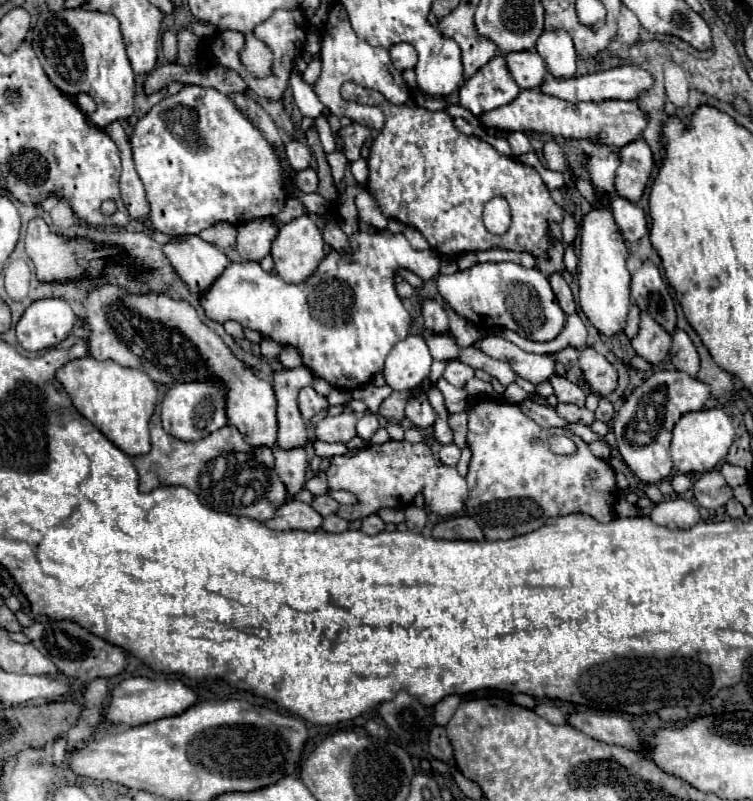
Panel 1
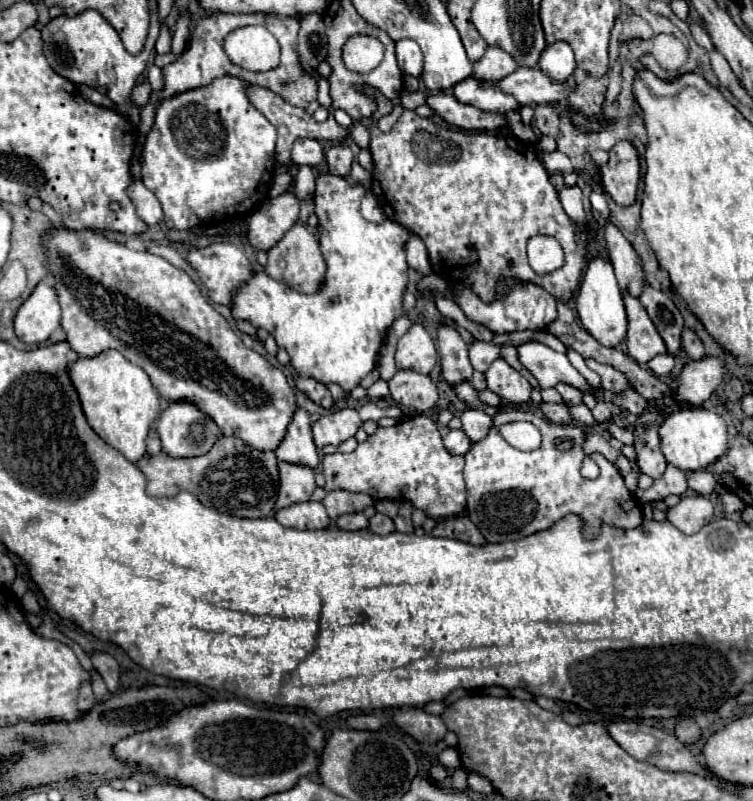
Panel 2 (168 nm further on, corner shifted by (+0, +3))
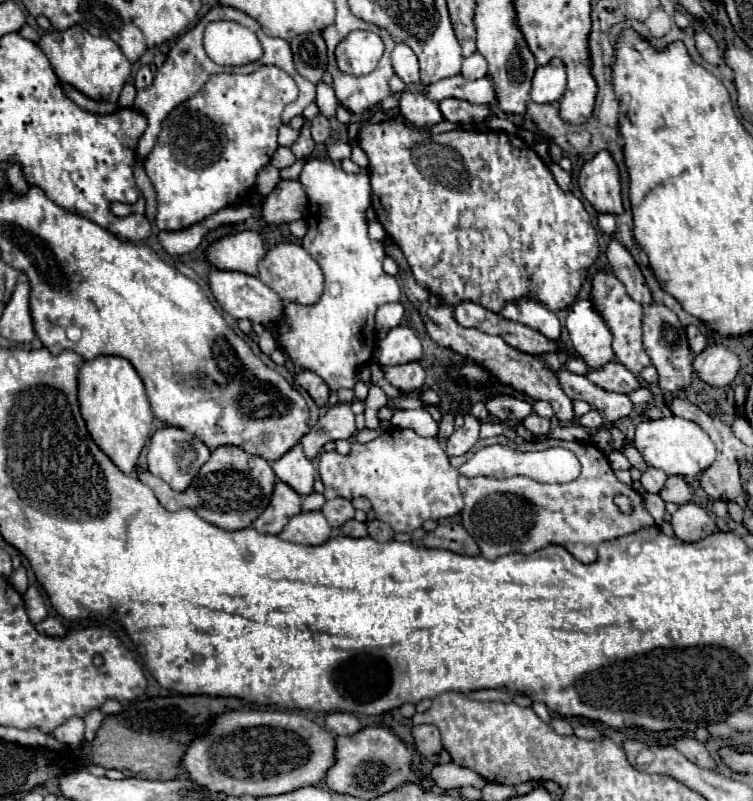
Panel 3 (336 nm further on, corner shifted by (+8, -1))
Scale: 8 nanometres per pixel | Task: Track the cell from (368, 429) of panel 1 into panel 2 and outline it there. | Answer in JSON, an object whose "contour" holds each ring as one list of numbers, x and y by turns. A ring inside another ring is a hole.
{"contour":[[373,401,363,403,363,405,361,405,361,409,359,409,359,415,361,415,361,419,363,419,363,421,367,421,367,419,379,421,381,417,385,417,385,415,383,415,383,409,379,409]]}

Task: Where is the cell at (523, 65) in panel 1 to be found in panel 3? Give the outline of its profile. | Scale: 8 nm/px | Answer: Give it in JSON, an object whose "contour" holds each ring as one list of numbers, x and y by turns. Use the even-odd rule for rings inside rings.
{"contour":[[475,51,471,57,463,59,461,75,463,75,465,79,481,79,481,77,487,75,487,67,489,67,489,65,487,65,485,57]]}

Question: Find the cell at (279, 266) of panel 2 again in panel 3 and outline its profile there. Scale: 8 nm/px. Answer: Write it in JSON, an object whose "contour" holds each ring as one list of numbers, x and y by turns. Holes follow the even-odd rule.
{"contour":[[279,243,267,251,267,255,259,261,259,279,271,287,283,301,313,305,319,301,323,293,323,271,319,263,311,257,307,249,299,243]]}

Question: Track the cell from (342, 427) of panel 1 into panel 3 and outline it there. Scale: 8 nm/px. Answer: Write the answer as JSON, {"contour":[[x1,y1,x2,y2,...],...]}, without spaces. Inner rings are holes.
{"contour":[[337,403,335,407,329,407,329,411,317,421,315,427,311,427,303,439,301,447,309,459,315,459,323,445,337,439,351,439,355,431,355,415,347,403]]}

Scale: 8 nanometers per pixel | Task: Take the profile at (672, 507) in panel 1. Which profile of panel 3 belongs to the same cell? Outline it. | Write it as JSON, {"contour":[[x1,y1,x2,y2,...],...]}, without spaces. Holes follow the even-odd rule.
{"contour":[[683,503,673,513,671,519,673,531,681,541,699,541,703,535,711,535,717,531,711,517,695,503]]}

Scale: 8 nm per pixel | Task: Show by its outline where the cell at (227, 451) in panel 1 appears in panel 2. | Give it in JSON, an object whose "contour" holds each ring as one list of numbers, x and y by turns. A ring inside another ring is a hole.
{"contour":[[155,431,147,437,147,453,137,463,147,477,151,497,175,497,179,491,191,491,205,507,243,519,269,517,277,501,279,469,273,451,257,451,239,437,221,435,207,455,193,459,171,459,161,451]]}

